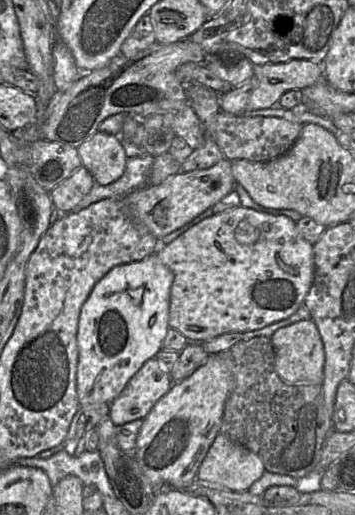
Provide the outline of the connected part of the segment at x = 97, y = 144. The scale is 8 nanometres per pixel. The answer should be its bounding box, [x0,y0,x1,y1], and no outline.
[77,131,127,185]

